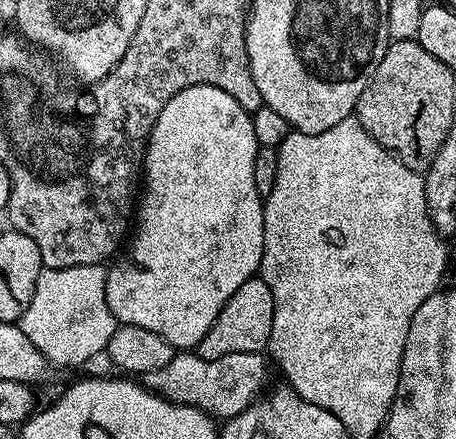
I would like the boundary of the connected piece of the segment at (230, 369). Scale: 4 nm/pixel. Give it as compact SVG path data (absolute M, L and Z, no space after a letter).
M175 353L163 369L155 369L143 377L143 382L151 391L170 399L172 403L198 407L212 415L214 420L233 419L243 413L251 404L258 402L261 390L265 387L265 378L269 375L270 364L265 364L264 354L227 353L227 357L204 359L195 353Z

